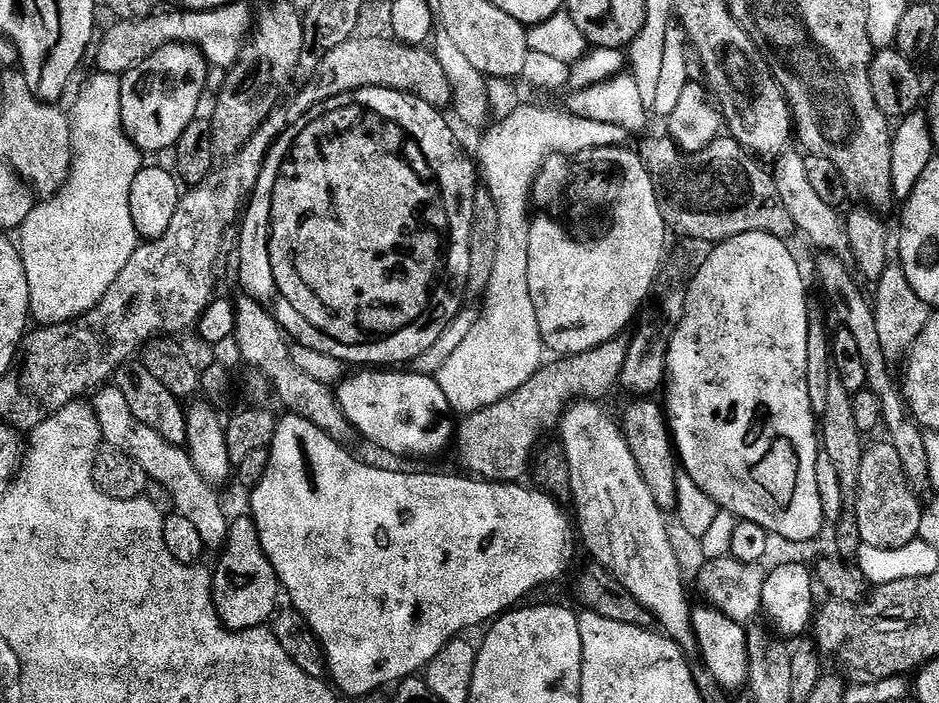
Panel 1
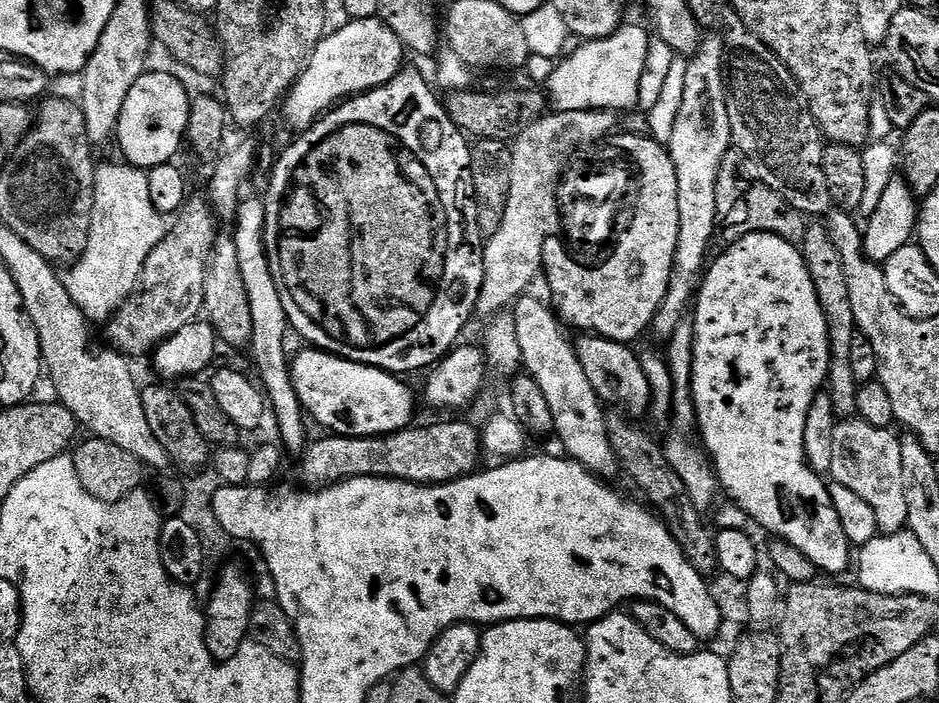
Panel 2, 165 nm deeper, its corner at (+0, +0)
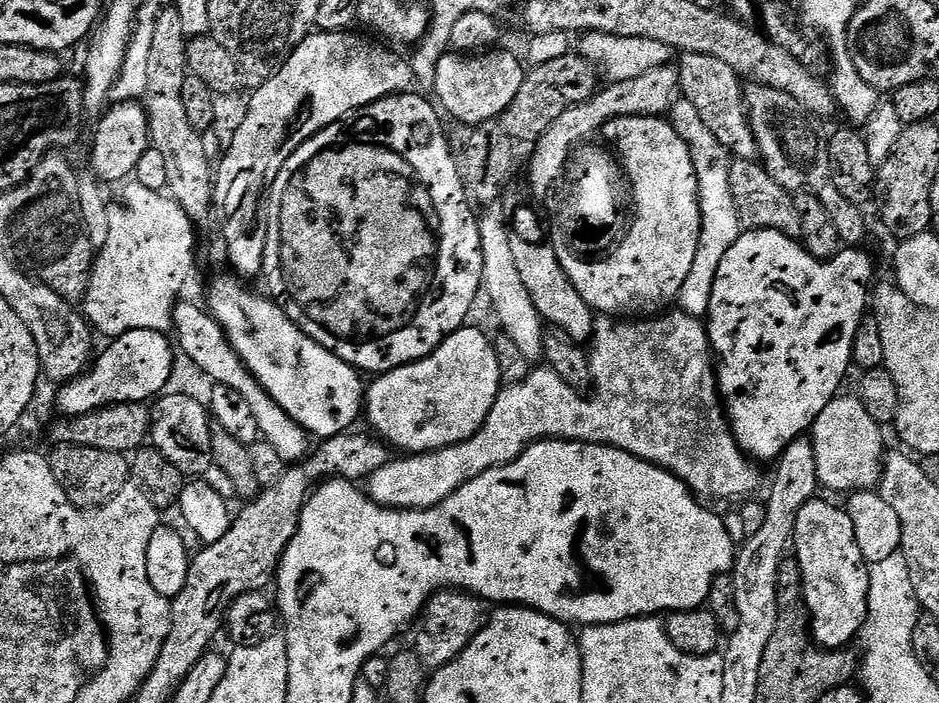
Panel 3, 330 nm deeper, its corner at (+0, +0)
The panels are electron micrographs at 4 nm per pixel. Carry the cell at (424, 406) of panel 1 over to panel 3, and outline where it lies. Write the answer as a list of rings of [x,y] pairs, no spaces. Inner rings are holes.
[[[227,275],[218,277],[211,284],[208,292],[208,310],[221,325],[249,371],[287,414],[313,437],[327,438],[347,433],[351,429],[348,427],[359,416],[361,419],[362,405],[366,400],[366,384],[365,381],[360,381],[361,373],[346,361],[339,360],[329,348],[322,347],[305,334],[282,306],[280,308],[266,297],[250,290],[245,285],[247,283],[237,275]]]

